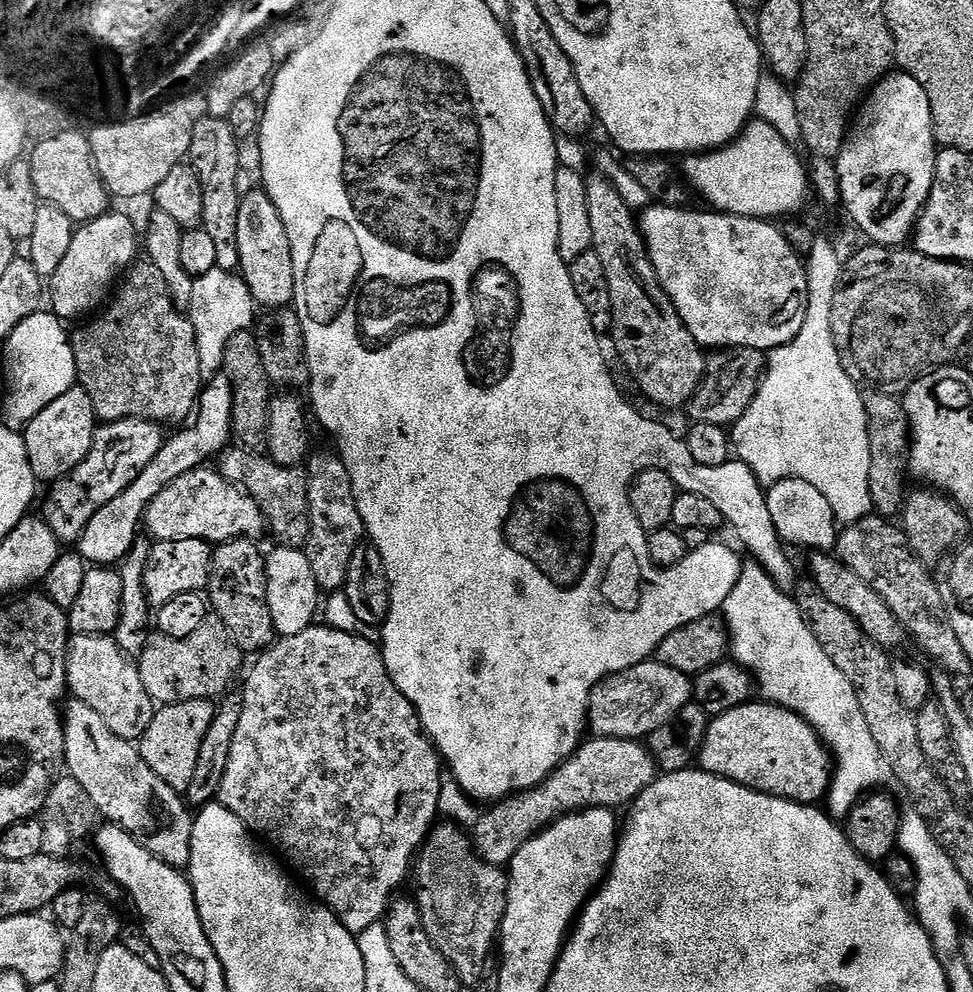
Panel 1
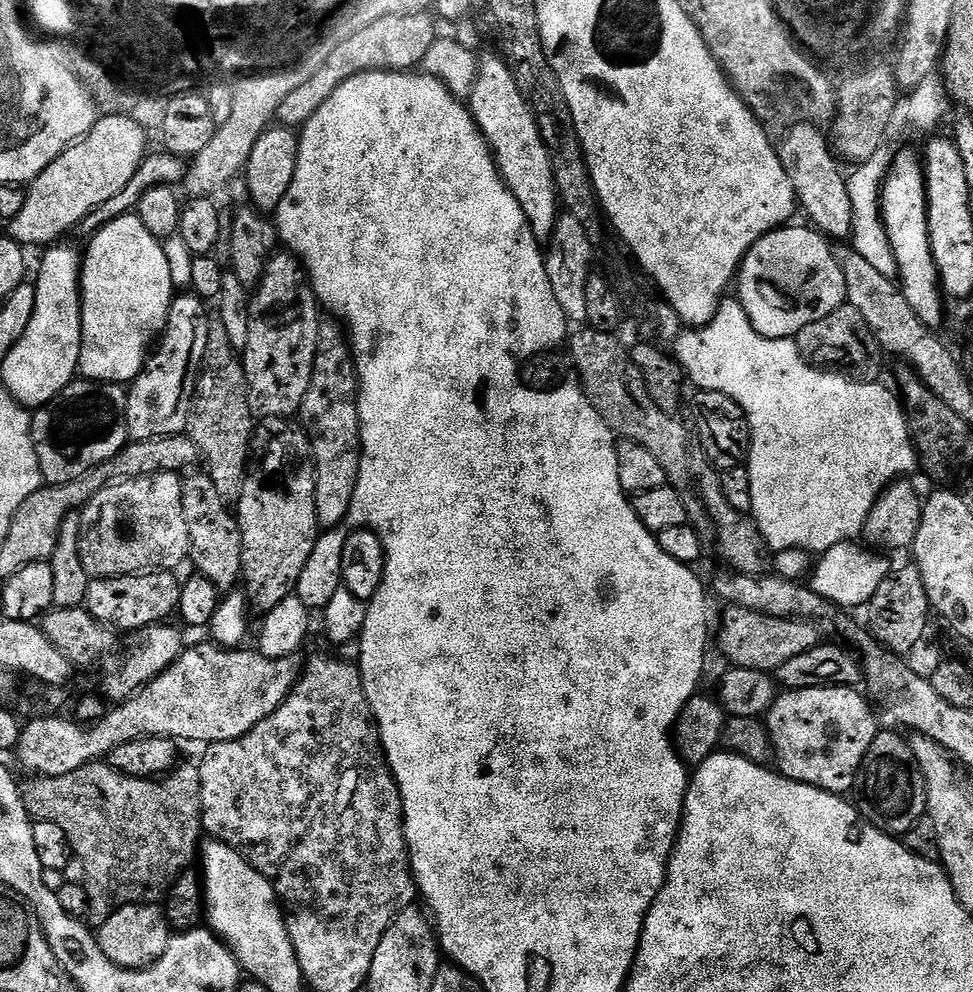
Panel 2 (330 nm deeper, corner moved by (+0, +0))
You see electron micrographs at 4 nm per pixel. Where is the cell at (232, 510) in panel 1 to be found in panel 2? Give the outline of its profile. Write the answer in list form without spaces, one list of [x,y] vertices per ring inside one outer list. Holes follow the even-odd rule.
[[[160,472],[158,475],[139,476],[137,480],[121,480],[113,482],[100,492],[95,492],[89,498],[88,503],[82,509],[82,535],[80,537],[80,555],[84,562],[84,569],[88,571],[89,577],[99,578],[101,576],[130,576],[143,573],[145,570],[176,570],[183,560],[187,561],[191,555],[192,543],[188,530],[187,513],[182,510],[183,479],[174,472]]]

